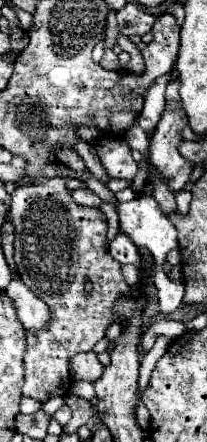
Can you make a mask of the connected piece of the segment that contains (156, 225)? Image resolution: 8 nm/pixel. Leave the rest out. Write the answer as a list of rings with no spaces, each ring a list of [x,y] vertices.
[[[149,195],[119,203],[119,227],[135,245],[147,247],[155,255],[159,267],[165,263],[165,255],[177,249],[175,225],[161,213],[159,203]]]

